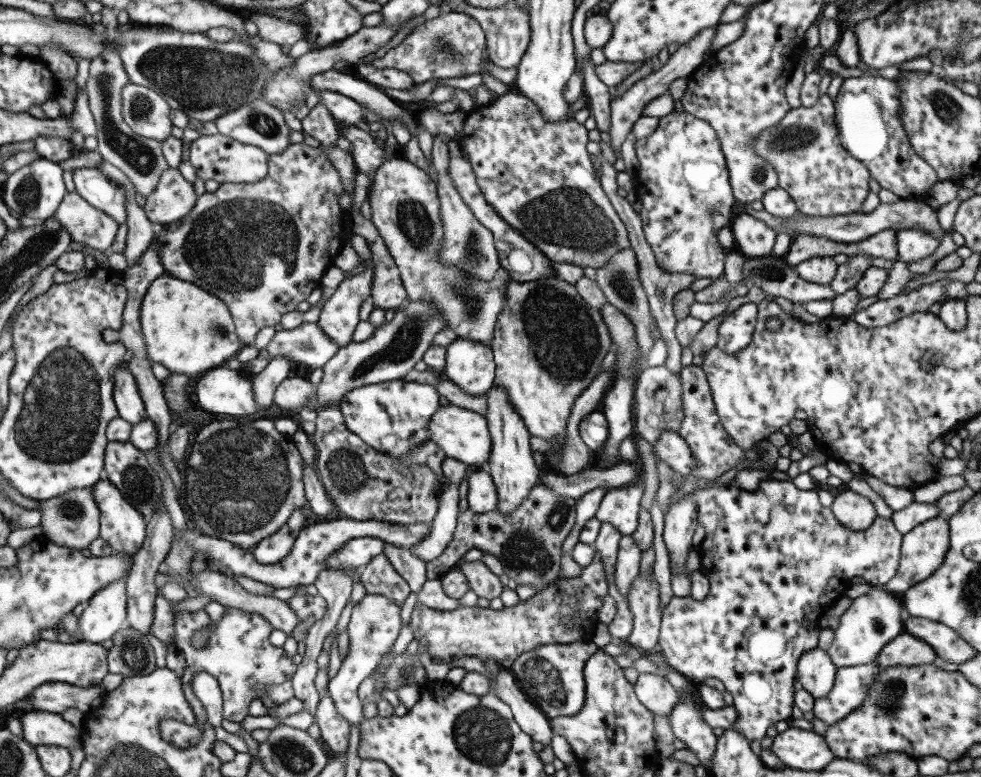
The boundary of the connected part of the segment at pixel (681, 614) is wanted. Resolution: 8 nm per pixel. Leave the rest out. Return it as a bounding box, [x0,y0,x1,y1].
[657,478,902,742]

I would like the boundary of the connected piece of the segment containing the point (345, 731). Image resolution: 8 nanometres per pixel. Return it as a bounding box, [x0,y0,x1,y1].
[313,695,349,753]

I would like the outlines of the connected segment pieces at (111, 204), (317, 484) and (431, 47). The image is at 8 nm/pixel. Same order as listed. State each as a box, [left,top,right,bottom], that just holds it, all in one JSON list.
[[72,167,126,224],[303,462,337,519],[371,11,516,85]]

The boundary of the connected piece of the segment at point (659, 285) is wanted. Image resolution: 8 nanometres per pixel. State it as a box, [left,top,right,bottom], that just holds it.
[599,158,695,376]

